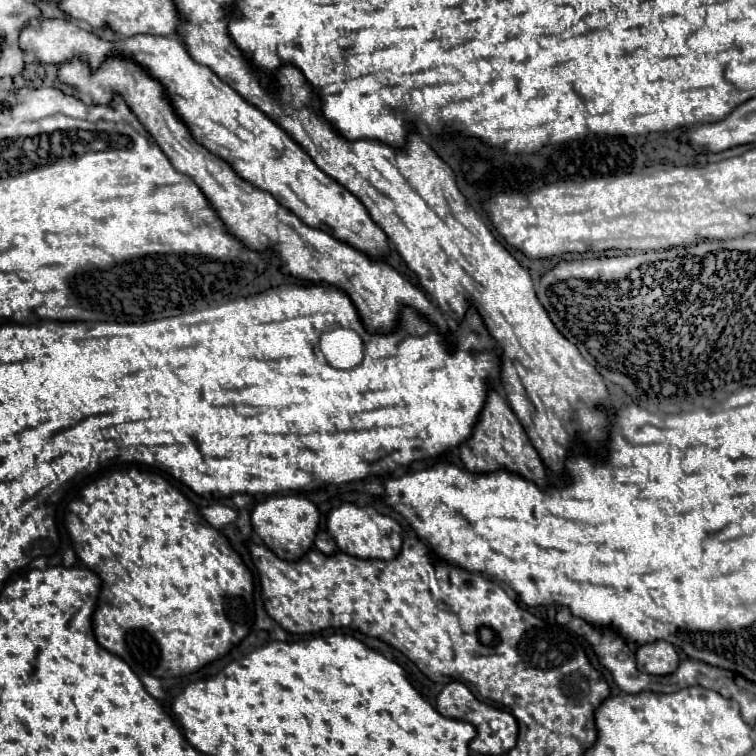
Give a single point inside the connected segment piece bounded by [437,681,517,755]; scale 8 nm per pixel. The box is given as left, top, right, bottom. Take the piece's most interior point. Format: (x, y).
(496, 729)

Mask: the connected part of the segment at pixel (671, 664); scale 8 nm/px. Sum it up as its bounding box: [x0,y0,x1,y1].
[635,641,679,675]

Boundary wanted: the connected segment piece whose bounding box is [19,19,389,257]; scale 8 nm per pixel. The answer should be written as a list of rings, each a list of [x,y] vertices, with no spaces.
[[[43,19],[41,23],[37,23],[37,27],[27,23],[21,29],[19,47],[23,53],[33,53],[39,63],[61,65],[73,59],[81,59],[89,65],[91,71],[97,71],[107,57],[131,59],[163,85],[163,91],[173,111],[187,125],[191,137],[199,145],[209,149],[209,153],[229,163],[241,179],[249,181],[261,191],[269,191],[277,199],[277,203],[293,211],[309,227],[329,231],[335,239],[341,239],[371,257],[381,257],[389,251],[389,241],[385,233],[369,217],[363,203],[355,195],[345,191],[345,187],[341,187],[329,175],[325,175],[299,147],[299,143],[295,143],[263,111],[249,105],[209,67],[195,63],[185,51],[179,37],[133,35],[127,39],[103,39],[73,21]]]

